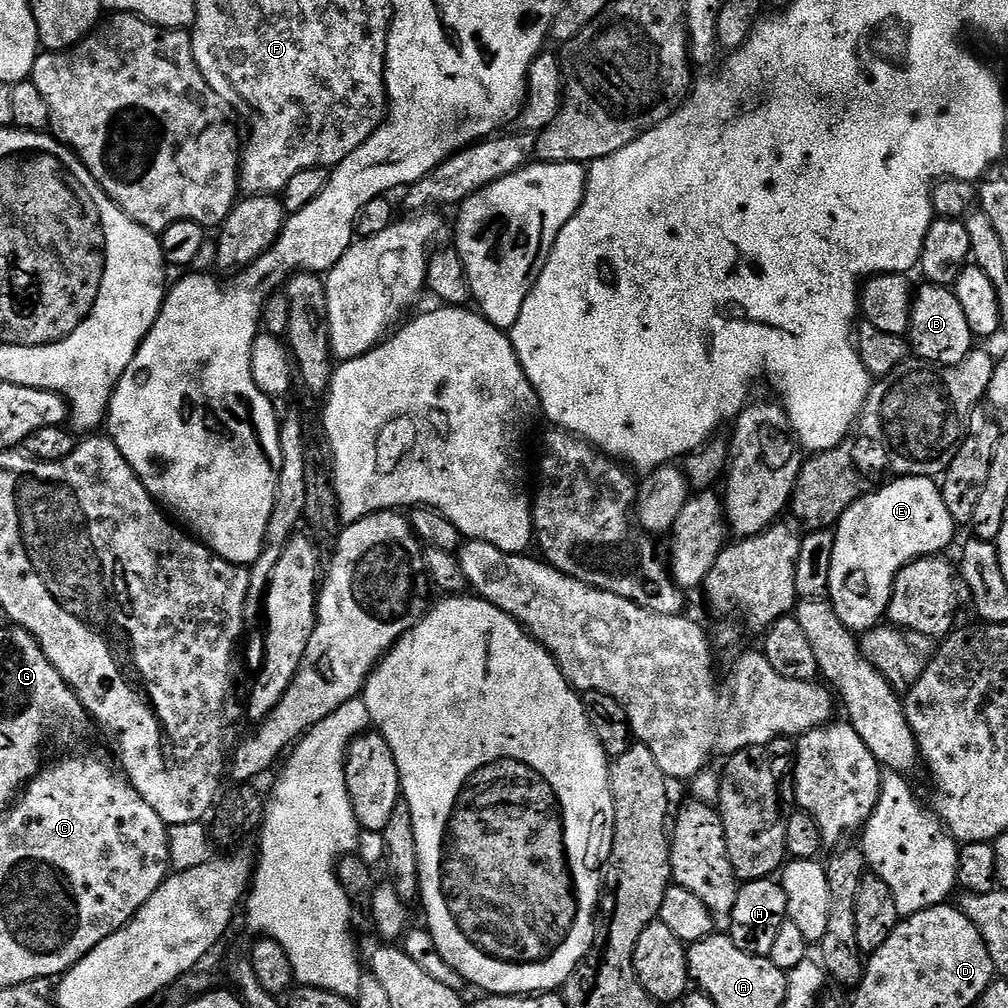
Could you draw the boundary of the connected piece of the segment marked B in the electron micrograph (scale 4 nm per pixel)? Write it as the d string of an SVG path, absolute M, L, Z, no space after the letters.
M925 283L923 287L917 287L912 298L912 313L907 335L911 351L929 364L961 364L974 351L972 344L974 337L970 330L970 322L966 322L966 314L958 303L955 291L952 288L940 288L937 284Z

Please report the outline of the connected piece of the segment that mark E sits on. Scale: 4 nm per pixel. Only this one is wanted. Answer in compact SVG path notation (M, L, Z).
M901 476L892 478L887 481L889 484L881 486L877 492L871 490L861 494L854 503L848 507L846 514L842 514L842 518L834 526L837 535L834 542L834 558L830 561L830 586L828 587L828 596L833 609L837 612L838 618L848 627L853 634L863 634L869 632L871 628L877 627L885 619L888 603L890 602L890 594L894 586L894 578L900 573L911 560L921 560L924 556L938 556L947 553L948 547L952 544L958 532L958 526L954 522L954 518L950 518L950 510L946 510L946 502L942 502L942 494L940 493L939 483L931 476Z

